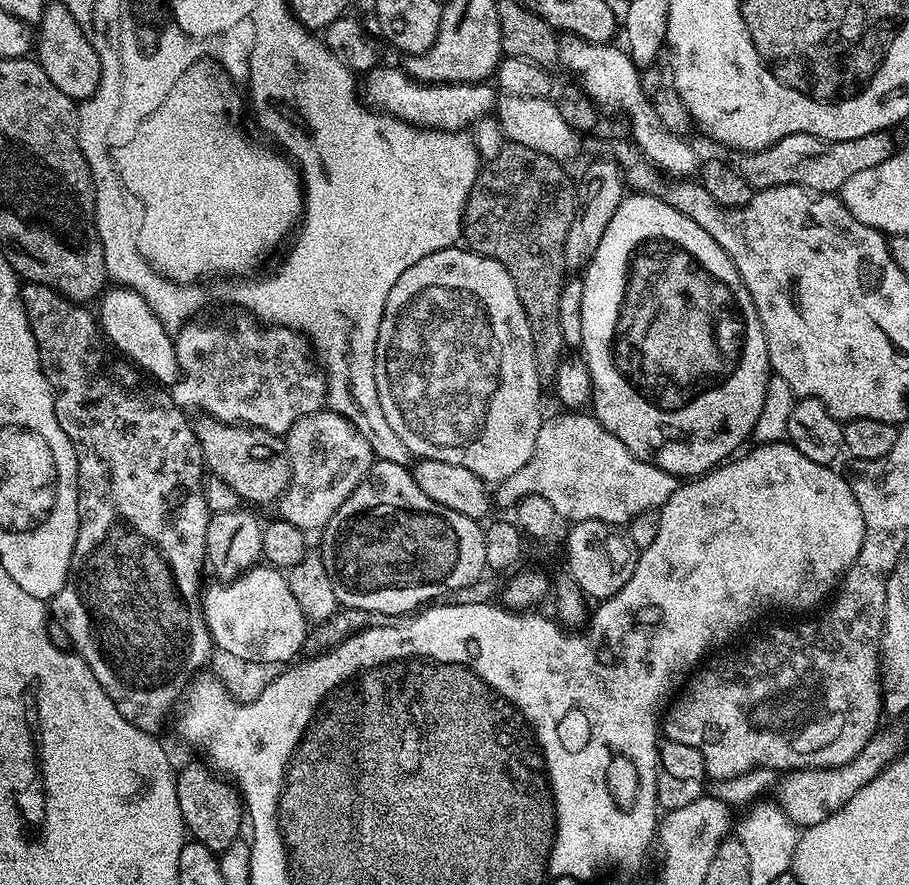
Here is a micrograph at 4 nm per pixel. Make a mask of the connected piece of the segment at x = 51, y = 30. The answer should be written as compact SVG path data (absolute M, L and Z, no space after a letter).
M48 2L44 5L44 13L38 25L38 35L34 40L34 56L46 70L46 78L66 94L66 98L77 102L89 99L98 90L99 79L102 78L102 66L94 46L90 46L90 38L82 34L82 26L74 22L74 14L66 10L59 2Z

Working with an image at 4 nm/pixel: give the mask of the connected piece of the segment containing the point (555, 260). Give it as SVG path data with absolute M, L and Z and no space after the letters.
M505 143L504 148L498 151L498 156L481 167L464 207L463 243L480 256L494 258L494 262L498 262L506 274L510 274L514 290L518 290L518 302L522 302L522 310L526 310L526 322L530 322L536 369L544 382L555 381L556 368L566 352L562 325L558 319L558 298L566 279L566 230L570 230L570 222L574 222L578 188L574 180L564 173L564 168L561 161L538 154L538 150L530 150L530 146Z

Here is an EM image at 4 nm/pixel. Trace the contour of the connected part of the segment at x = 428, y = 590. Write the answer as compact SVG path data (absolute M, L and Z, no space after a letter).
M376 460L361 484L330 518L320 537L318 554L330 574L337 605L373 614L415 613L421 606L439 601L450 590L470 586L486 572L484 528L466 514L434 502L418 488L413 473L395 462Z

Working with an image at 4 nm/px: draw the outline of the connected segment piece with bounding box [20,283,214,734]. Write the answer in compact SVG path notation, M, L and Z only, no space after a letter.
M25 283L20 293L24 299L28 325L38 346L42 374L46 374L46 382L50 382L50 390L54 398L54 414L58 414L58 422L62 430L66 430L66 438L70 438L70 442L76 448L76 489L80 525L76 535L76 545L72 551L72 571L62 590L58 590L58 594L50 601L48 634L57 644L67 645L71 651L84 659L86 666L90 666L94 678L98 678L102 690L106 690L118 714L122 714L126 722L138 726L138 730L156 734L167 722L168 715L170 720L178 701L185 695L194 677L209 667L214 653L212 635L204 617L202 583L200 584L200 571L206 568L206 530L212 521L213 512L208 508L204 493L206 465L196 437L196 429L189 413L176 405L167 387L157 384L135 364L114 354L113 349L106 346L106 341L98 327L97 317L91 307L75 304L74 301L58 294L58 290L45 284Z

